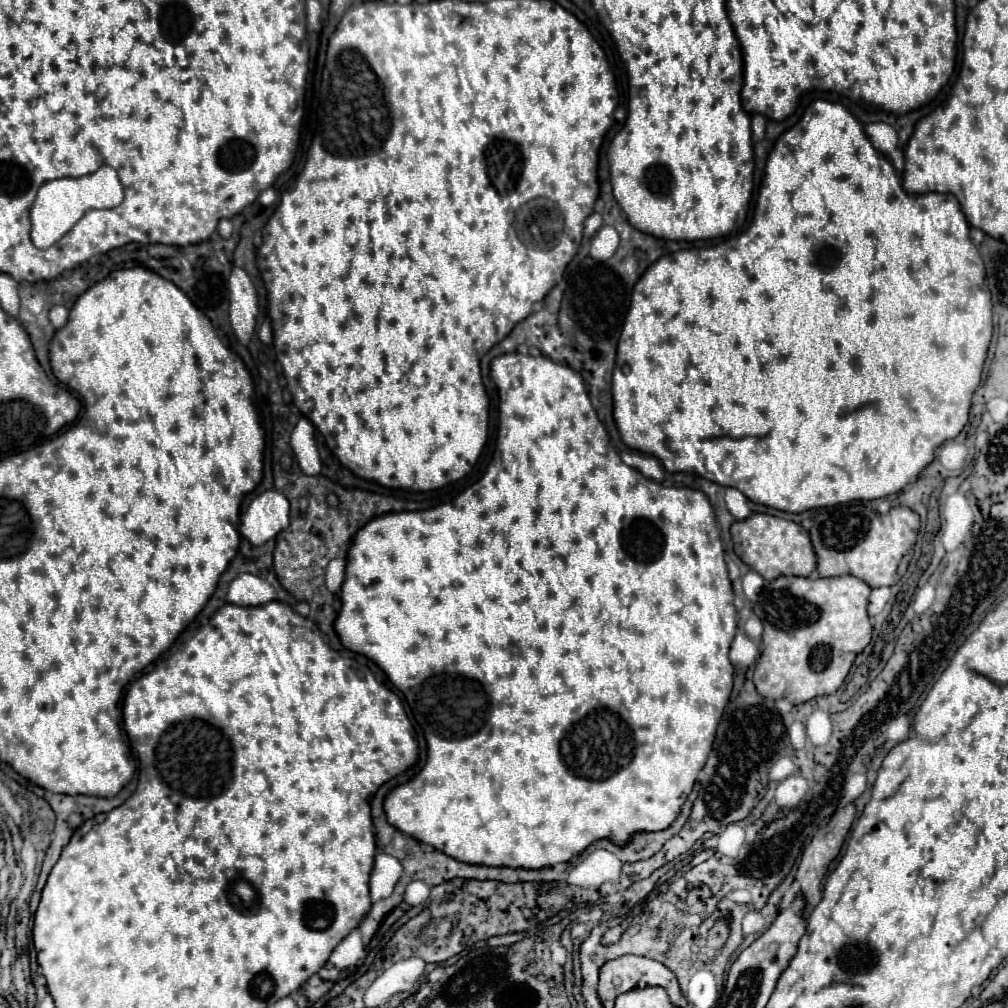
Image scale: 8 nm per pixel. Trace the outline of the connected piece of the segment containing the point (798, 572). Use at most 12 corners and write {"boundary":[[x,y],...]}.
{"boundary":[[733,522],[735,554],[767,582],[807,578],[817,554],[801,524]]}

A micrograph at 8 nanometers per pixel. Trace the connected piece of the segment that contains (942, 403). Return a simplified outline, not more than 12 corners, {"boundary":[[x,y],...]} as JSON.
{"boundary":[[841,104],[639,278],[622,441],[799,514],[915,482],[993,318]]}

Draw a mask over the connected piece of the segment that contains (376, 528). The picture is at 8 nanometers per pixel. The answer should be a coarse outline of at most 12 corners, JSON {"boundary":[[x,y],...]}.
{"boundary":[[501,354],[457,504],[335,632],[391,826],[541,870],[669,828],[733,690],[707,496]]}

